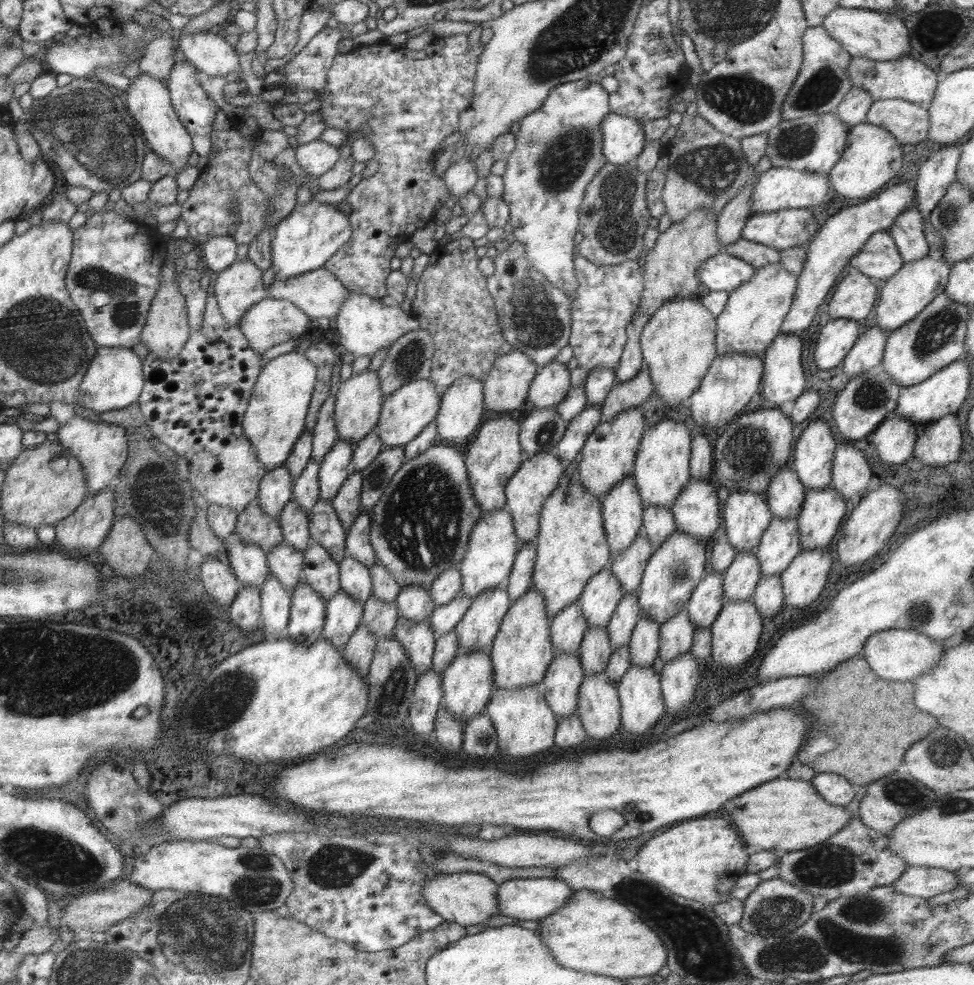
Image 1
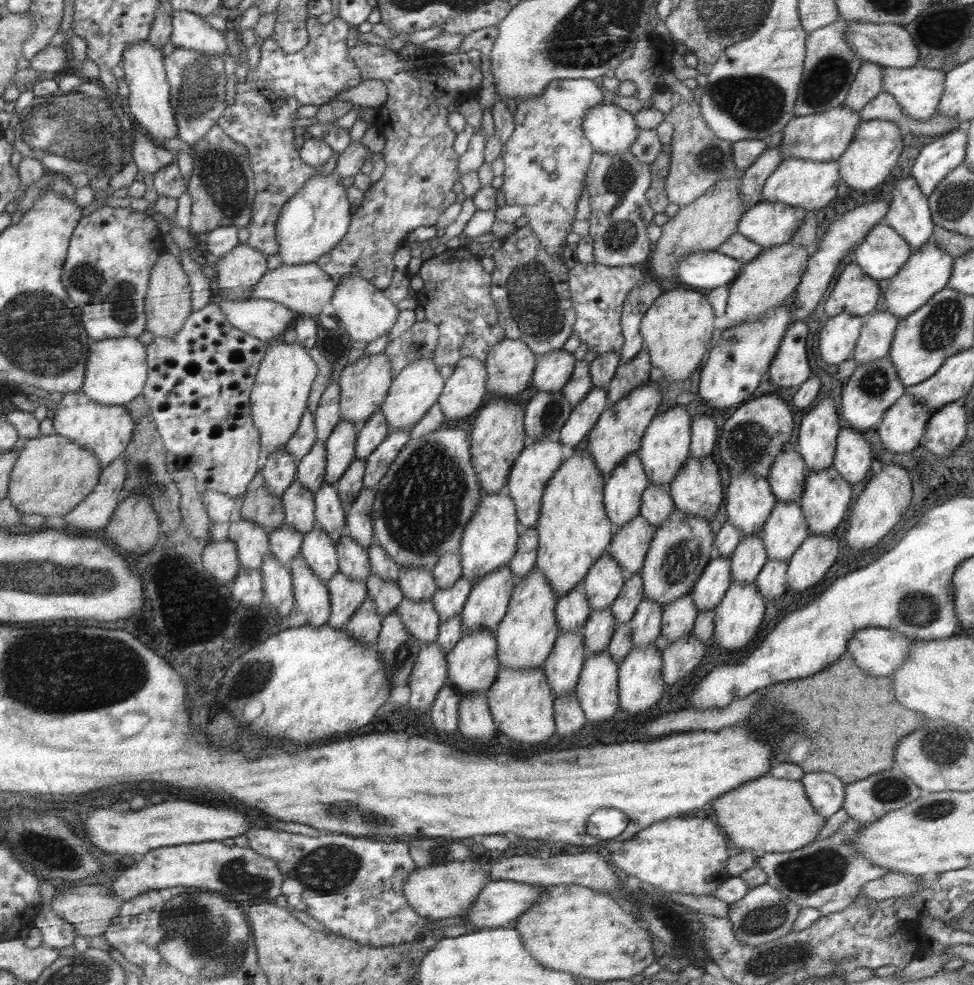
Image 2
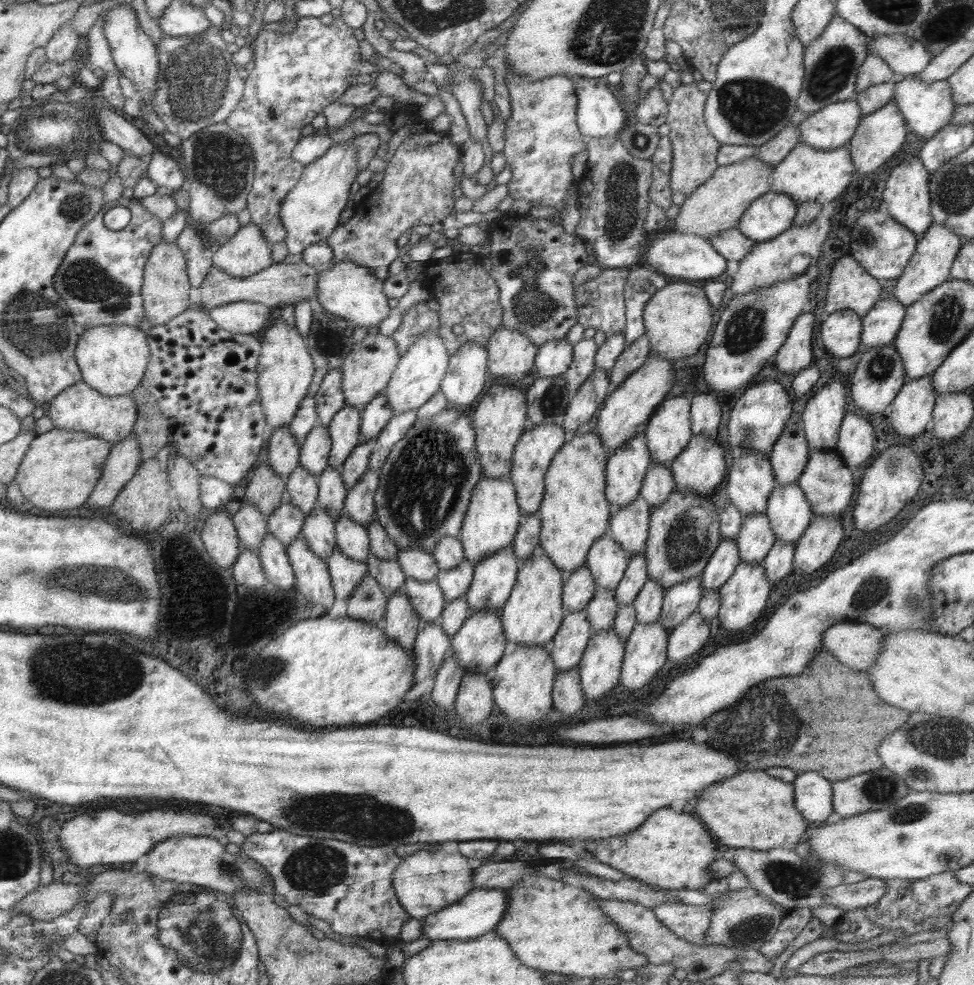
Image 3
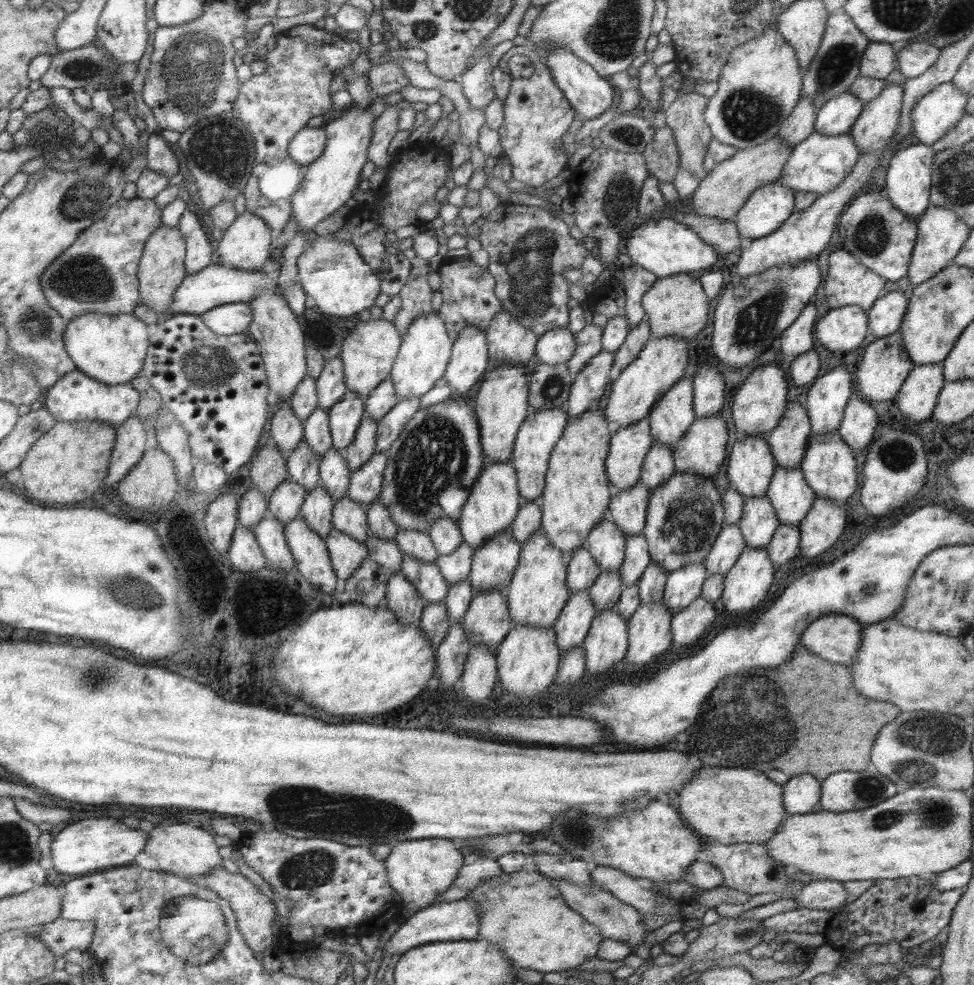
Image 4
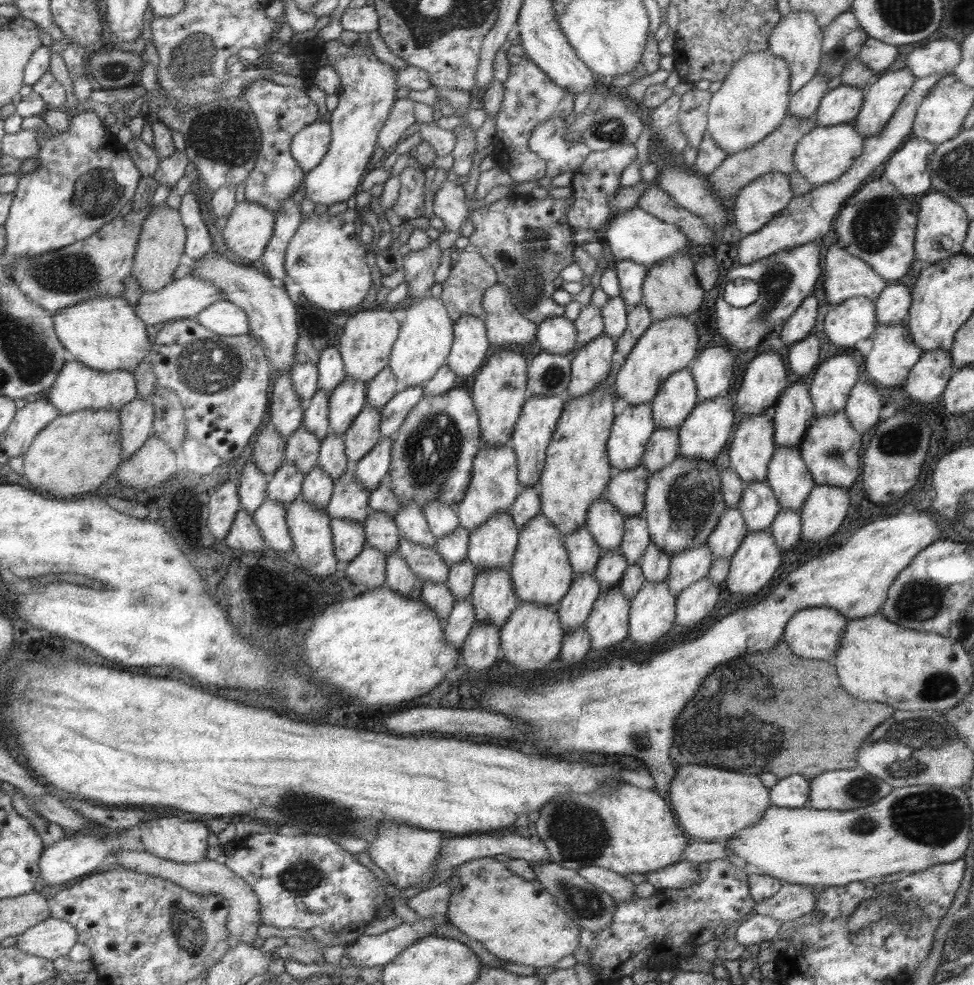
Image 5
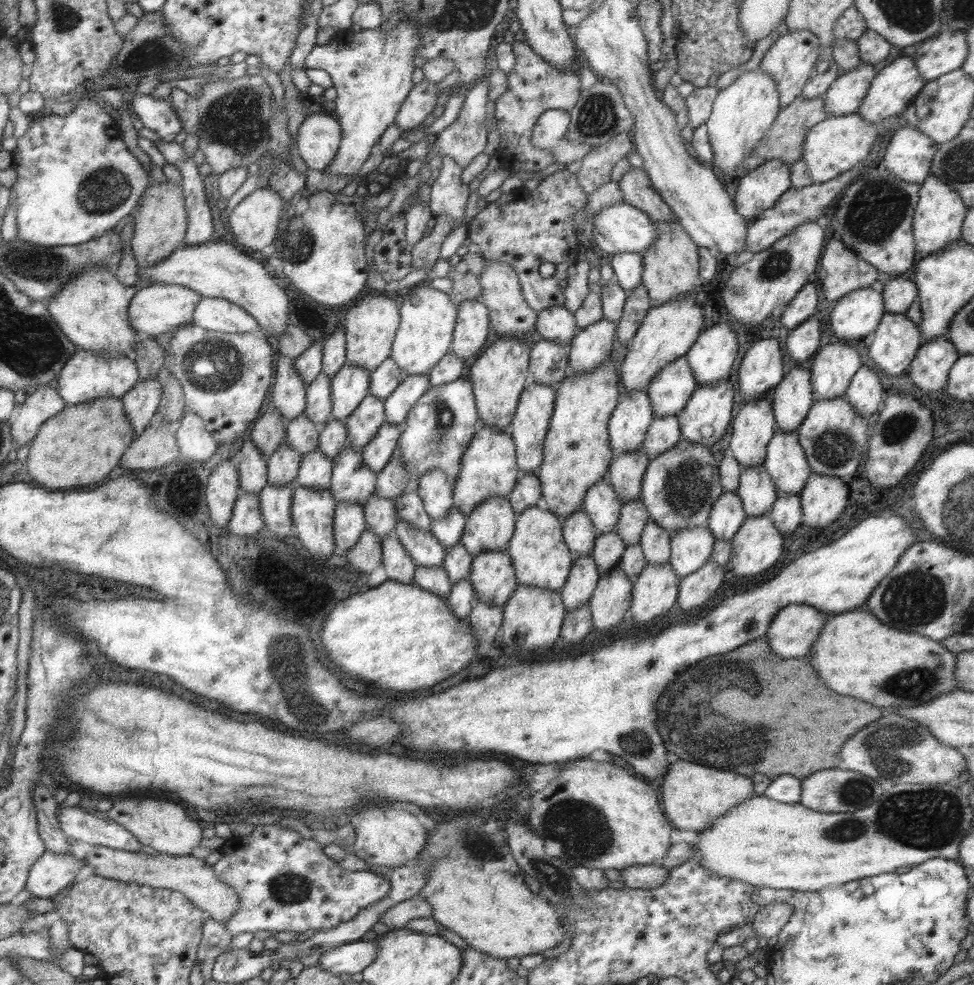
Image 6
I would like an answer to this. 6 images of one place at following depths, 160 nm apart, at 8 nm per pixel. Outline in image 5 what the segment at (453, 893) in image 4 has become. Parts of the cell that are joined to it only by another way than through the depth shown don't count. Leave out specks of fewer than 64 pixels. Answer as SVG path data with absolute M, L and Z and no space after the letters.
M446 881L411 896L406 901L406 905L418 917L445 916L449 898L449 887Z

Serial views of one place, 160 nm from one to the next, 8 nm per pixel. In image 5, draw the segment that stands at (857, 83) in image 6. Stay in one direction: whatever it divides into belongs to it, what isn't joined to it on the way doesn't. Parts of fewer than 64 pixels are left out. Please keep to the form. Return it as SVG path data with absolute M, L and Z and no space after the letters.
M838 85L827 90L815 111L816 126L853 122L863 102L864 90L851 85Z

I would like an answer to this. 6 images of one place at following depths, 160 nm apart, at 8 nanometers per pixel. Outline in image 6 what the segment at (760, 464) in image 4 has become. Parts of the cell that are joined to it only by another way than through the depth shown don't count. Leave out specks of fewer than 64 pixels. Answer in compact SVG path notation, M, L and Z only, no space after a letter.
M769 397L747 399L733 420L728 454L743 468L762 464L767 442L779 430Z

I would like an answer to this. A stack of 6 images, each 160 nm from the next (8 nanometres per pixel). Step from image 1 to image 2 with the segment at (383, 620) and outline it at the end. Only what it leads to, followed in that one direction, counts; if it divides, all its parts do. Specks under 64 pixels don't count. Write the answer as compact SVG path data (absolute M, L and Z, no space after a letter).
M371 573L366 577L366 591L373 599L377 614L382 618L391 611L395 611L399 601L404 597L399 585L392 580L379 578Z

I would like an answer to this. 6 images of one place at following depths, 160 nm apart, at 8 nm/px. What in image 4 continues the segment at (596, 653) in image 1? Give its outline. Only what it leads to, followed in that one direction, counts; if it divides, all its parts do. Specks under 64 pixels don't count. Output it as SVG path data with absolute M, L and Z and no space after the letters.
M618 570L601 571L595 582L588 588L591 602L595 605L596 612L611 609L616 605L624 584Z

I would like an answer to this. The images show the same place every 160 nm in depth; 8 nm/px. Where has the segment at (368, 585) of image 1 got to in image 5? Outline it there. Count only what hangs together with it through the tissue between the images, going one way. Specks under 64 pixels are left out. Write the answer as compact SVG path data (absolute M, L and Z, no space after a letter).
M348 461L345 472L332 479L333 492L325 511L329 518L363 524L371 512L368 504L370 491L357 482L354 475L355 464L356 462Z

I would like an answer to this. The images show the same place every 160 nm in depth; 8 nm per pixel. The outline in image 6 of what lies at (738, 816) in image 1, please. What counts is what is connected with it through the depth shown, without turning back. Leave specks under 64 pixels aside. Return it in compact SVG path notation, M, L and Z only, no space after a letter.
M677 760L669 764L667 774L662 776L663 784L659 786L661 804L668 821L676 829L696 833L704 829L711 821L726 813L740 802L748 801L754 794L753 781L739 774L729 774L723 770L713 770L707 766L691 764Z

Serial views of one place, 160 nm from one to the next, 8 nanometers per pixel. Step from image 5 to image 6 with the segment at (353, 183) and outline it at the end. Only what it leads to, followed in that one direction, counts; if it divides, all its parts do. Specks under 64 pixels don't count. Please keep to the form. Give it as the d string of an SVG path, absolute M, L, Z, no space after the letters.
M403 20L393 32L385 34L380 28L361 29L359 32L340 31L338 35L323 46L315 46L307 57L305 57L306 68L319 68L325 70L331 78L336 91L335 116L339 121L342 133L339 140L338 150L330 162L329 168L325 171L329 174L352 175L365 162L381 134L387 126L394 122L400 104L405 100L407 93L414 86L411 82L413 74L413 58L417 51L419 32L415 28L413 20Z

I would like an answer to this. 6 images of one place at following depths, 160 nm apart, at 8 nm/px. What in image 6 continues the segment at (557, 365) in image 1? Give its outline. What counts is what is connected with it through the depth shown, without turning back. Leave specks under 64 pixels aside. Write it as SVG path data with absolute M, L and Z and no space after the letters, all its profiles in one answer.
M565 305L543 308L536 313L535 330L539 336L548 341L569 344L578 331L573 313Z

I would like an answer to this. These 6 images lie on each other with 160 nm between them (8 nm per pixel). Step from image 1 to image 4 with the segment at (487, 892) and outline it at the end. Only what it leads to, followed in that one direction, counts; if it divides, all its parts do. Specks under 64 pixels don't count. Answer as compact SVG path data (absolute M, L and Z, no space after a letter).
M428 838L398 842L384 859L389 886L400 895L403 905L414 913L417 909L432 905L438 894L450 886L463 865L463 855L449 839Z

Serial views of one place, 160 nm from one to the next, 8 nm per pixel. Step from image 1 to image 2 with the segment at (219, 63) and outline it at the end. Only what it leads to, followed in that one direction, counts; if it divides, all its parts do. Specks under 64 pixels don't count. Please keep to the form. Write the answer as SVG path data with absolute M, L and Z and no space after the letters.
M175 10L171 14L169 43L179 49L195 50L205 56L224 56L225 36L203 22L199 15Z

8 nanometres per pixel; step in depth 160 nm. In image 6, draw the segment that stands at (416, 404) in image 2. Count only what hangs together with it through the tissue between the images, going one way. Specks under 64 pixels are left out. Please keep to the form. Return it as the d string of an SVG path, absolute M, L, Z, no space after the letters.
M422 284L412 287L399 308L400 321L389 357L408 375L427 375L439 359L450 352L457 311L446 292Z

